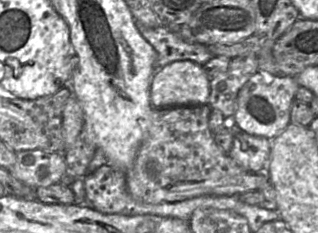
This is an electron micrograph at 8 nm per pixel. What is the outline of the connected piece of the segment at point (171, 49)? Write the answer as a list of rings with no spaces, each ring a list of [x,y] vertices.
[[[136,22],[136,26],[157,53],[155,71],[172,62],[184,60],[190,60],[203,66],[215,57],[207,46],[185,41],[177,35],[175,29],[164,25],[150,28],[139,22]]]

